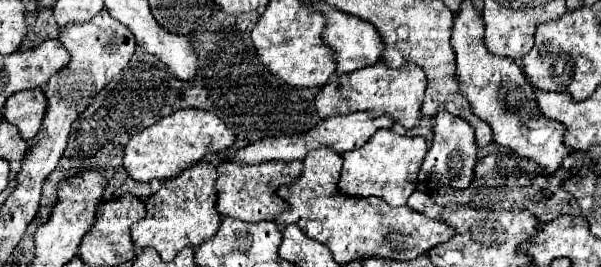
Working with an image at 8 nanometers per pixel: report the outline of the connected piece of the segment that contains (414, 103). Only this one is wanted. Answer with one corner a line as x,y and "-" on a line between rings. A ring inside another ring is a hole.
384,62
360,68
358,72
334,76
316,94
316,112
320,118
330,118
336,114
370,110
376,116
390,114
404,128
414,128
420,122
420,104
426,90
426,76
416,64
404,64
402,68
388,68

